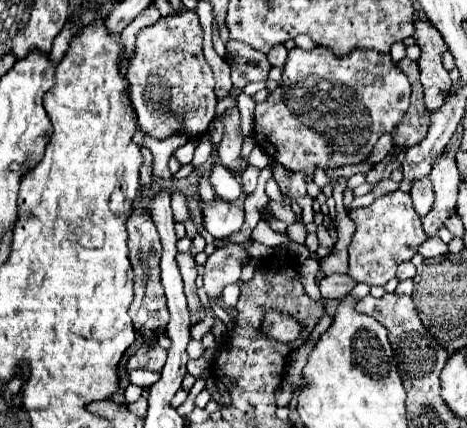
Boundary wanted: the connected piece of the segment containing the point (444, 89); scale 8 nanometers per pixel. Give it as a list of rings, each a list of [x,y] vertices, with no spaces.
[[[415,17],[415,45],[421,49],[419,57],[419,71],[421,71],[421,85],[425,89],[425,105],[429,111],[441,107],[447,101],[451,89],[451,77],[441,63],[441,55],[447,51],[441,33],[425,19]]]

